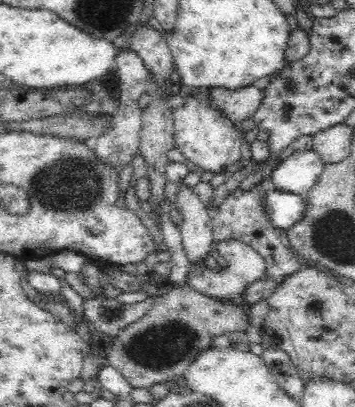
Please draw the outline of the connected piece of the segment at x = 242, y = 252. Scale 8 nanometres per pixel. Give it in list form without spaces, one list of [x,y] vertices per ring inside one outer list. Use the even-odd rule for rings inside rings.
[[[234,239],[225,241],[221,249],[223,257],[227,261],[226,266],[219,266],[218,269],[212,269],[207,267],[204,262],[196,264],[196,262],[189,261],[189,270],[185,276],[185,284],[194,288],[197,292],[220,298],[220,300],[239,300],[241,292],[245,290],[245,286],[253,284],[255,280],[263,278],[266,274],[265,259],[251,246]]]

